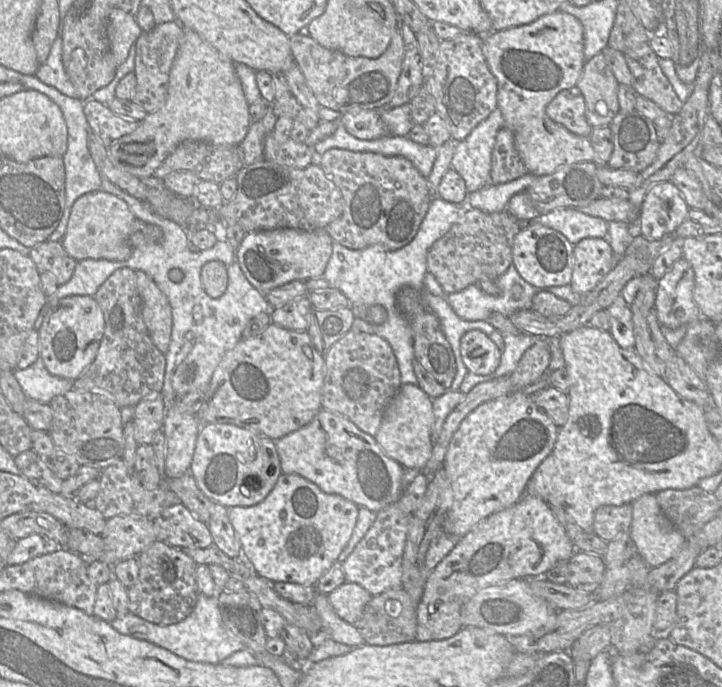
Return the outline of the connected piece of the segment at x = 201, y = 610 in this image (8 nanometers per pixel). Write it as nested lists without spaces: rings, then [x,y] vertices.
[[[199,594],[197,604],[191,614],[176,624],[157,625],[135,616],[131,612],[124,617],[116,617],[110,624],[123,635],[148,641],[193,662],[217,664],[237,651],[248,649],[223,625],[217,596],[207,597]]]

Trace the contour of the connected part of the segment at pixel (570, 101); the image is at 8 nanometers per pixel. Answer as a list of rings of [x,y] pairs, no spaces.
[[[577,86],[558,93],[547,105],[546,114],[576,135],[591,135],[593,128],[587,121],[584,97]]]

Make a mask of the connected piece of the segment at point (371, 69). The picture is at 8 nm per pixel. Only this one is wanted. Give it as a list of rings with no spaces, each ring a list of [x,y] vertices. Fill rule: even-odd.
[[[397,29],[386,51],[378,58],[348,56],[321,46],[306,33],[290,37],[290,47],[304,78],[320,105],[341,113],[362,109],[379,110],[393,97],[402,70],[404,42]]]

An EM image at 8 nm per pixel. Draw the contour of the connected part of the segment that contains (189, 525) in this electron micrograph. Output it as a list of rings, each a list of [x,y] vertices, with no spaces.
[[[182,503],[167,507],[153,522],[157,539],[173,547],[205,549],[213,546],[208,525],[196,519]]]

